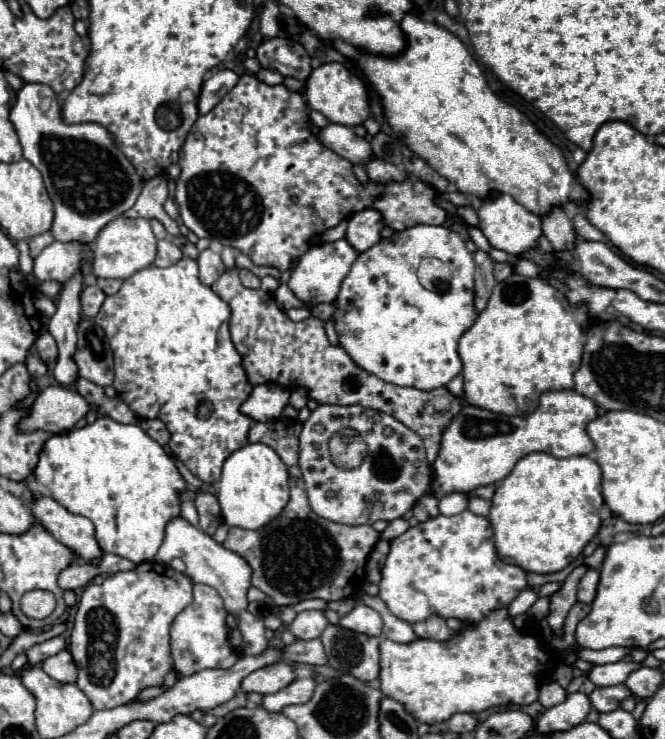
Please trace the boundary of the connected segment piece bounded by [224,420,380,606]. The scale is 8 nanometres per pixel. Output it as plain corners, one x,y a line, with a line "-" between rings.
300,420
292,422
254,422
248,440
270,446
290,472
290,502
282,514
260,530
230,528
224,542
226,548
238,552
252,566
252,586
258,586
276,606
296,604
308,598
340,600
350,598
364,582
364,566
368,554
376,546
380,534
372,526
346,526
316,516
310,510
308,496
298,468
298,434
302,430

